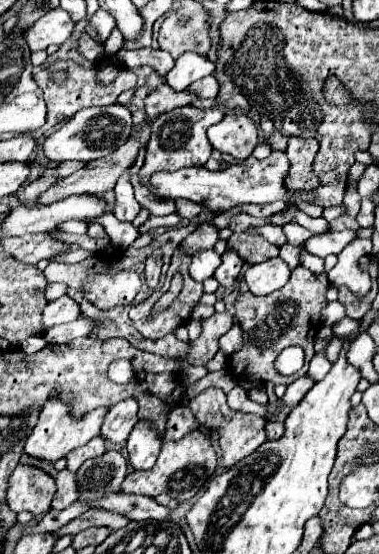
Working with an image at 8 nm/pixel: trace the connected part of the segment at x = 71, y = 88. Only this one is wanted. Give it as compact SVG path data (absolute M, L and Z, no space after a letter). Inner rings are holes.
M57 61L55 65L51 65L51 69L43 69L43 71L39 71L39 73L35 75L35 81L37 81L37 85L39 85L41 91L43 91L43 99L45 99L45 105L47 105L47 121L45 121L45 125L43 125L41 129L29 133L34 139L41 139L49 129L57 127L59 123L63 123L65 119L73 117L77 111L81 111L81 109L85 109L85 107L113 105L113 103L117 101L117 95L119 95L119 93L123 93L123 91L127 91L127 89L135 89L137 77L135 77L135 73L129 71L129 69L123 69L121 75L119 75L119 79L115 79L111 85L107 85L107 87L97 85L97 81L95 81L97 67L99 67L99 65L95 65L95 69L83 69L83 67L79 67L77 63L73 63L73 61ZM57 71L67 71L65 81L59 81L59 83L57 83L57 81L51 79L51 75L57 73Z

